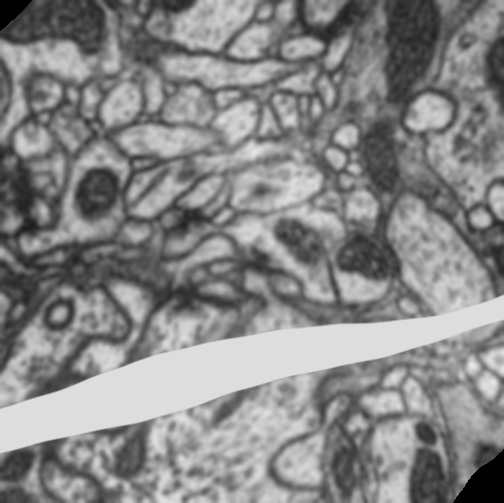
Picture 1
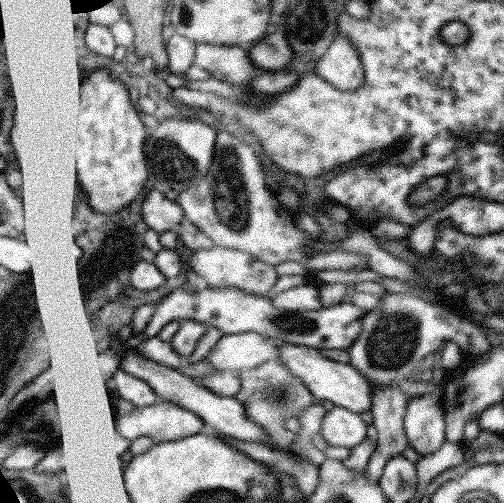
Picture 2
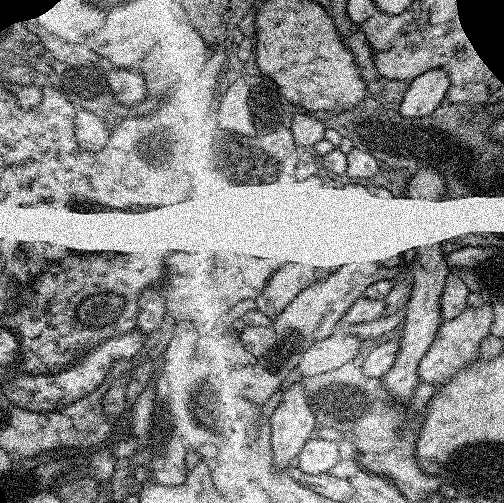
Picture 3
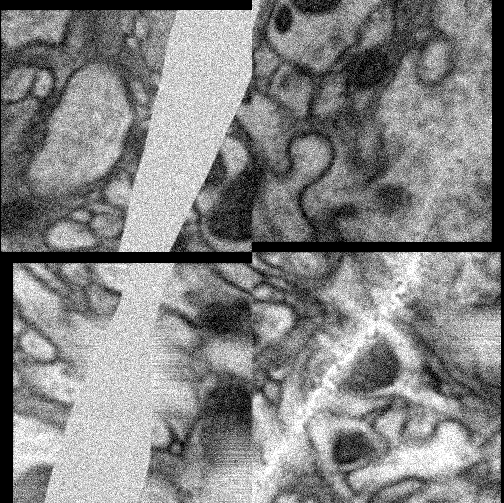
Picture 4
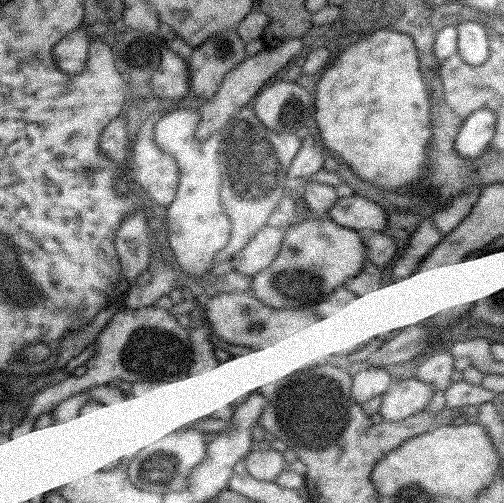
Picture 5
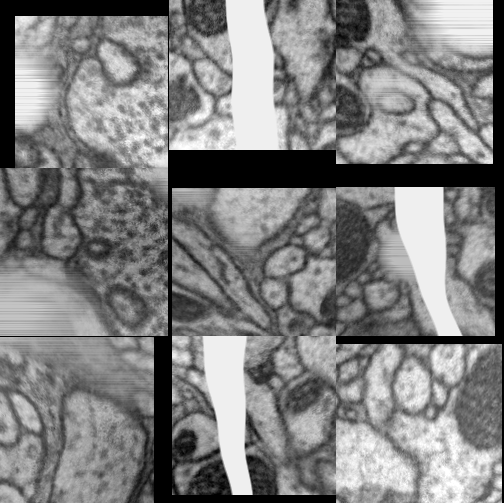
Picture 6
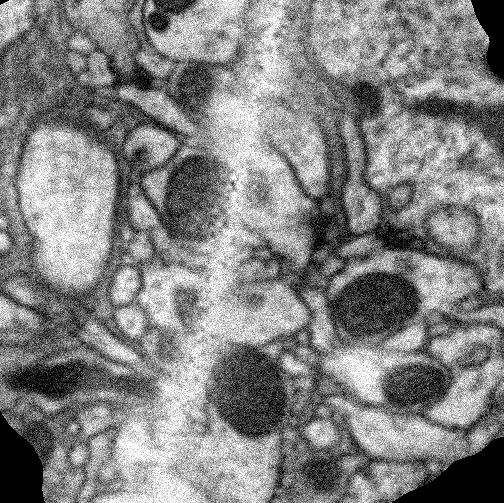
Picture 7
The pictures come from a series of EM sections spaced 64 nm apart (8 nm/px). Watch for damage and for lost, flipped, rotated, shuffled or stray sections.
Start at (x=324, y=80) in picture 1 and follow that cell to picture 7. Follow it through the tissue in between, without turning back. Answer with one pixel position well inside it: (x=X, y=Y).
(x=132, y=321)

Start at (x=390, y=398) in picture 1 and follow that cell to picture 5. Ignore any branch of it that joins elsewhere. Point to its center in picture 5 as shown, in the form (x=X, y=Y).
(x=208, y=64)

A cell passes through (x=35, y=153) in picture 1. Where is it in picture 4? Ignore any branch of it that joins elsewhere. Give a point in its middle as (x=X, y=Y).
(x=343, y=444)

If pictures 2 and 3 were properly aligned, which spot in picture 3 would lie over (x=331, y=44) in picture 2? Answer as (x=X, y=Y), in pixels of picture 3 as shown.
(x=81, y=106)

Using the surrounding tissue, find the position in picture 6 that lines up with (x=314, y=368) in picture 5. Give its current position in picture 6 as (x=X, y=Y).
(x=337, y=201)

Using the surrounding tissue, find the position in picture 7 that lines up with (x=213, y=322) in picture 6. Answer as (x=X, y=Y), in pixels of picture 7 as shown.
(x=89, y=381)

